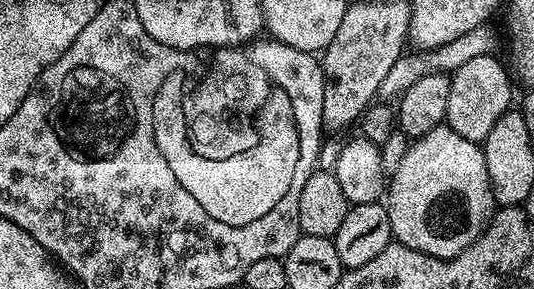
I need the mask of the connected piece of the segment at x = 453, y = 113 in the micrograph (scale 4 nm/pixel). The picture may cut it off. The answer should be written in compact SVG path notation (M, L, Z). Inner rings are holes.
M487 52L472 56L472 60L460 64L460 68L450 74L445 125L450 126L452 132L460 132L464 140L479 144L486 141L488 132L492 132L493 126L496 125L496 120L500 120L500 116L504 116L504 112L511 109L513 102L510 101L514 98L515 83L507 63L503 59L502 63L500 59L493 58L492 54Z

